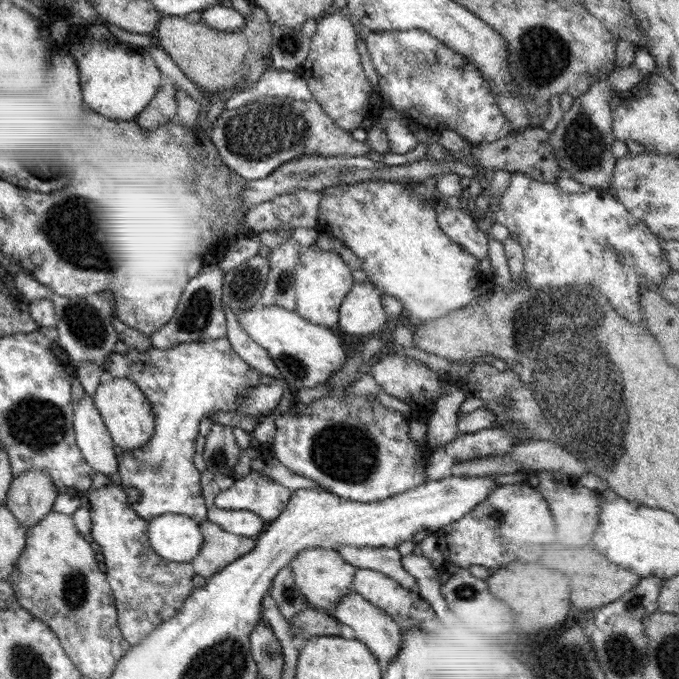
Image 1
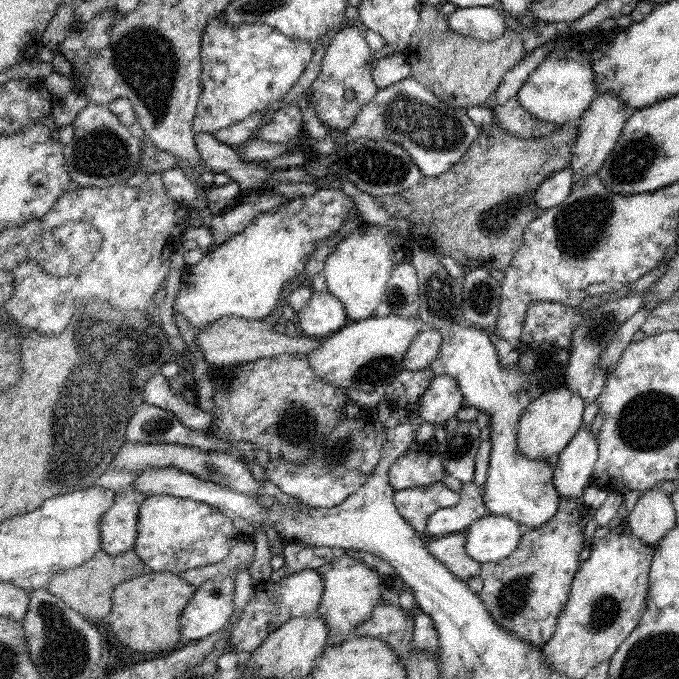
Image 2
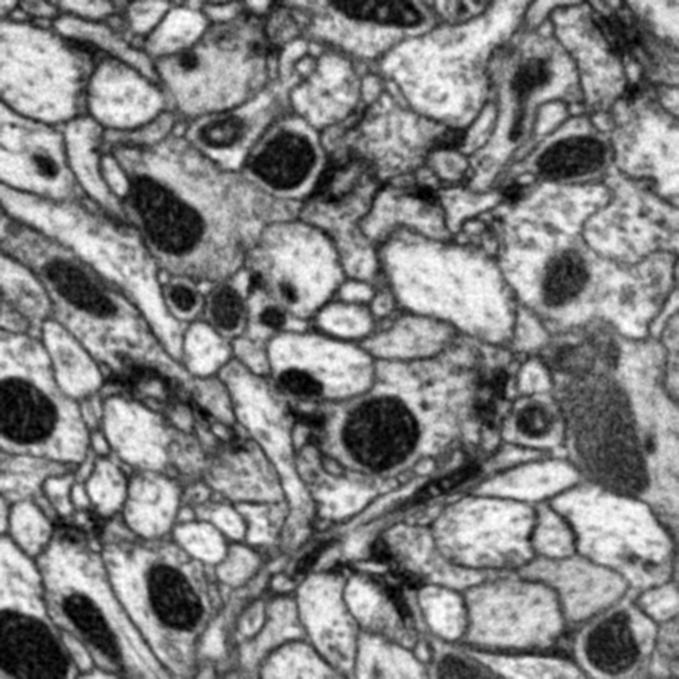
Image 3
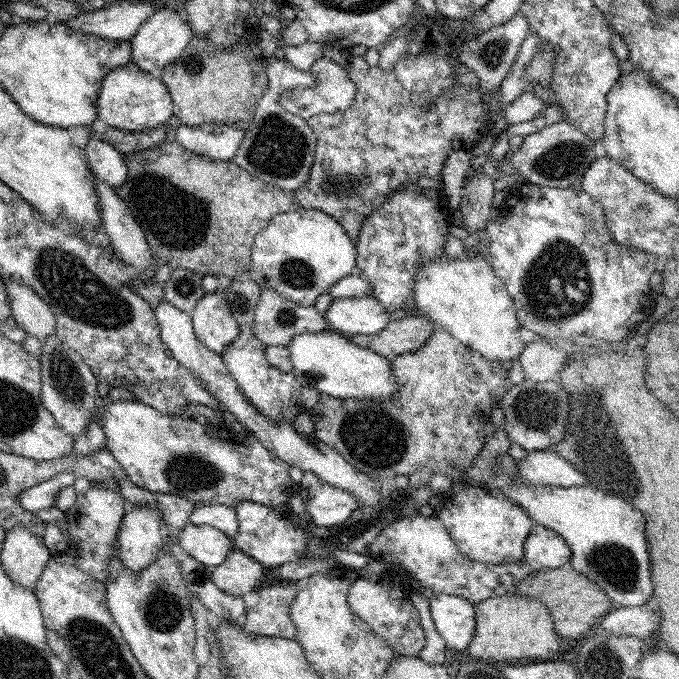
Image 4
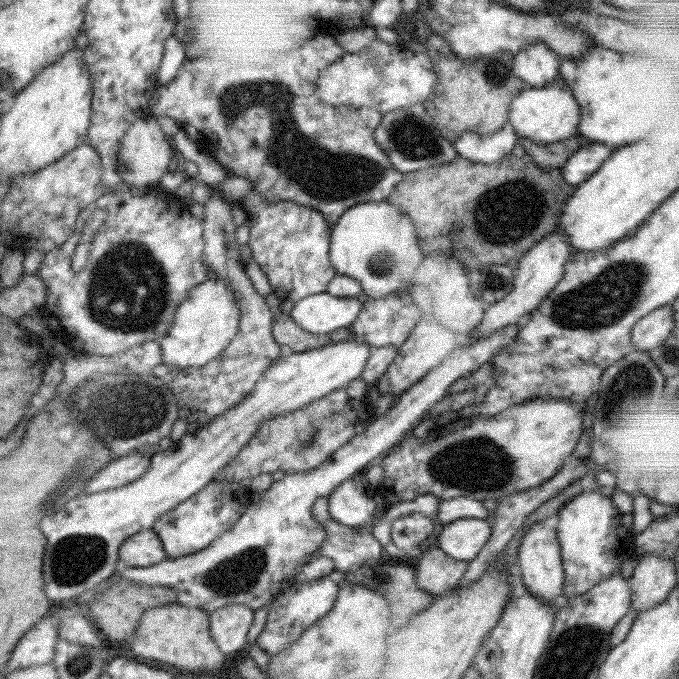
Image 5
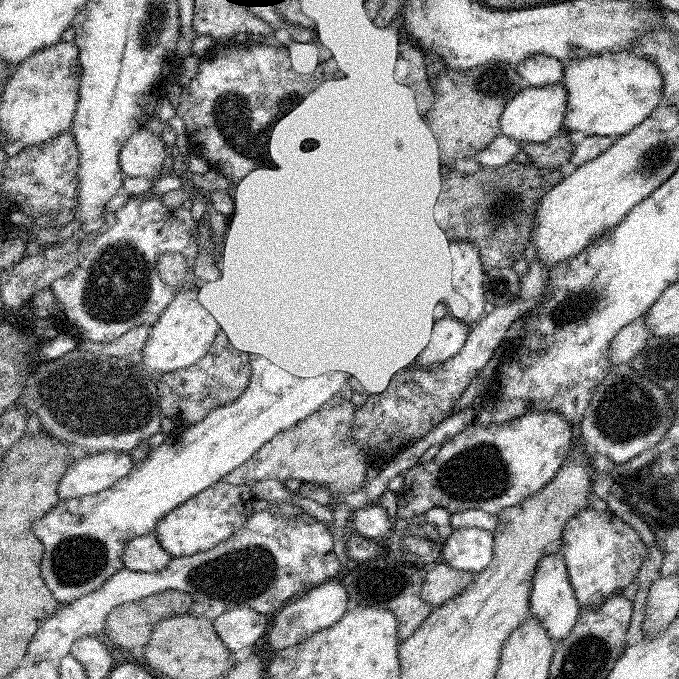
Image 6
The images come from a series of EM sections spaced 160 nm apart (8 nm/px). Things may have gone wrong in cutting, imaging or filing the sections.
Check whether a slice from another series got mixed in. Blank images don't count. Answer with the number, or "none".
none

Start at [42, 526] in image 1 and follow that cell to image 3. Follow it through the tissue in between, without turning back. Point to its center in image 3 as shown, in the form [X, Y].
[79, 596]

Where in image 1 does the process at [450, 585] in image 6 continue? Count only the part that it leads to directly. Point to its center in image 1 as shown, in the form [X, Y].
[220, 548]

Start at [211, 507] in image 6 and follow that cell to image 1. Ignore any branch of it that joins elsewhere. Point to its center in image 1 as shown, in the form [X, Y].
[515, 525]

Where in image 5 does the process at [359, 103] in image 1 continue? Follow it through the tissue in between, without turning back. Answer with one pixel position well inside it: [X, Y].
[387, 75]

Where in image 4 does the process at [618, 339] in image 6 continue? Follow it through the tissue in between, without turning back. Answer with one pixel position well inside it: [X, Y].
[31, 313]

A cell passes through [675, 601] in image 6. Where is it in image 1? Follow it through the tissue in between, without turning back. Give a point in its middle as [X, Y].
[31, 497]

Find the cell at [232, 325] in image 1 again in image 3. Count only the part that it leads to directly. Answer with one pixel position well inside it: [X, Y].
[254, 356]

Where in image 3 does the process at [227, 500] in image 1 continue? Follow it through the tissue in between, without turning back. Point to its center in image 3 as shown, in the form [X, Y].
[265, 522]

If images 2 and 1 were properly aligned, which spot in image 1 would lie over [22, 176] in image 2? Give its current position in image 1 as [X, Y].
[656, 176]

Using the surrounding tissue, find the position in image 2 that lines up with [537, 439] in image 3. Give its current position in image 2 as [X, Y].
[148, 436]

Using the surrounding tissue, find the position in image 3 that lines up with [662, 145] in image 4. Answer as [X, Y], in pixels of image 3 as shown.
[668, 143]

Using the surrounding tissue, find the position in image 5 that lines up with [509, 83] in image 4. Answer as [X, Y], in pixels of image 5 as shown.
[170, 74]

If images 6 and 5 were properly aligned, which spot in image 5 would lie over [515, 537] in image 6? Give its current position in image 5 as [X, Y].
[511, 530]

